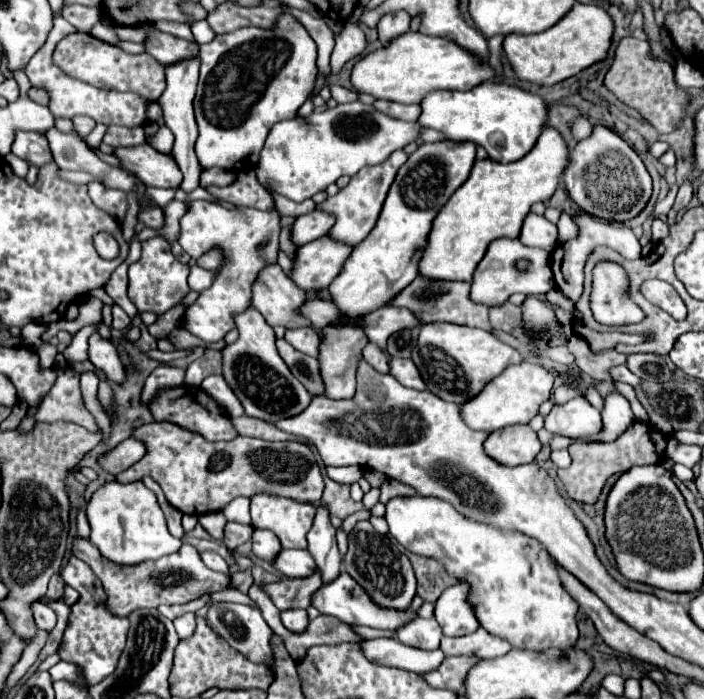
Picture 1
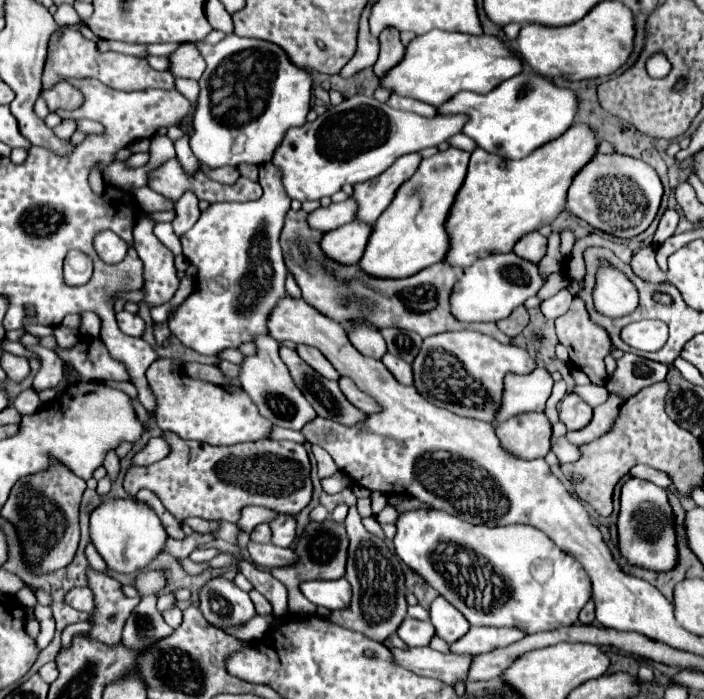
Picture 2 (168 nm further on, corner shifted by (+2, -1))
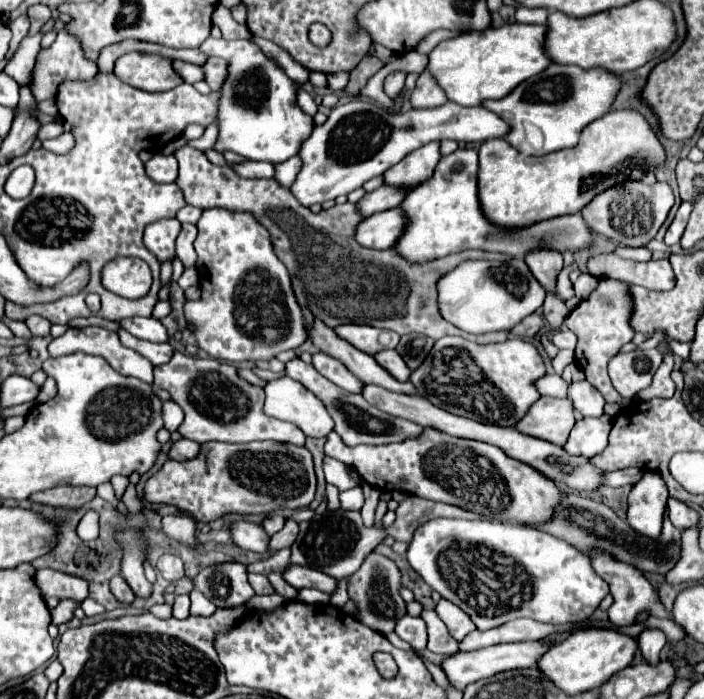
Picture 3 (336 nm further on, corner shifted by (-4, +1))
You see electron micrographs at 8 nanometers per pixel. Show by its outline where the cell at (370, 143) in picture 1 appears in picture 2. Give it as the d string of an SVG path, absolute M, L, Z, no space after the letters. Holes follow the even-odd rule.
M356 94L346 98L340 106L328 108L314 122L290 128L276 148L272 162L282 170L284 188L292 200L320 200L340 192L344 184L360 184L380 176L404 154L446 142L462 132L466 122L468 116L464 114L436 114L424 118L412 112L394 110L376 98Z

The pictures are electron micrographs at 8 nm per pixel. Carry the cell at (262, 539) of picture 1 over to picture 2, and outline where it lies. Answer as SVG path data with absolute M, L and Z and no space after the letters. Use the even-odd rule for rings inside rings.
M260 524L250 532L250 540L252 542L270 542L270 526L268 524Z

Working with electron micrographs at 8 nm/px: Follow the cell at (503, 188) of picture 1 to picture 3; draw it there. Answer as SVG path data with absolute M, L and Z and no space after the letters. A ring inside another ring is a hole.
M614 110L590 122L574 148L546 156L528 156L496 138L486 140L478 156L478 200L484 218L504 230L516 230L580 212L594 194L622 182L622 178L640 178L646 170L658 166L664 160L664 150L642 114L636 110ZM494 154L498 154L498 158L492 158Z

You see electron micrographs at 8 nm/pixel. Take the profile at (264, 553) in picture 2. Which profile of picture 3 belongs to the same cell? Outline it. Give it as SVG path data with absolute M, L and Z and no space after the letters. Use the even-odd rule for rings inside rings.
M236 522L230 528L230 534L232 534L232 542L244 550L250 550L256 554L266 554L266 550L268 550L270 536L266 536L266 532L262 530L260 524Z

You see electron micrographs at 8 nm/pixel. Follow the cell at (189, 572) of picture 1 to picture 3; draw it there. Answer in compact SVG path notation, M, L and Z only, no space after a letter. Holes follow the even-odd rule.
M248 574L248 580L250 580L250 586L254 588L256 594L274 594L274 588L270 586L266 576L262 576L262 574Z

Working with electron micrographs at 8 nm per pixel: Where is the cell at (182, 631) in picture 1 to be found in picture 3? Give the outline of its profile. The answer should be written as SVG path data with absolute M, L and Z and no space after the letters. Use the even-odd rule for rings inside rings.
M176 596L176 602L172 608L174 608L174 612L172 612L174 618L188 618L190 616L190 598L188 596Z

